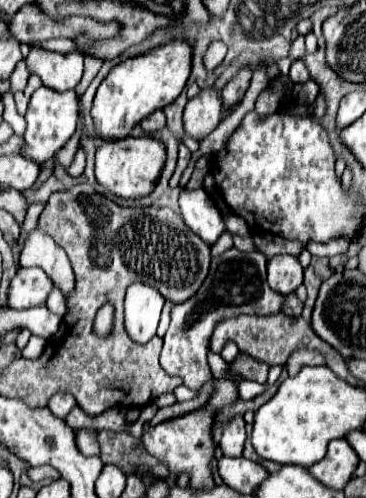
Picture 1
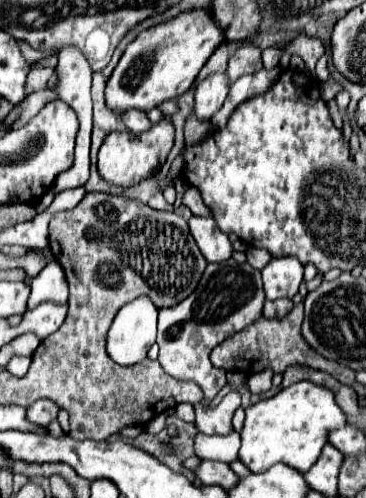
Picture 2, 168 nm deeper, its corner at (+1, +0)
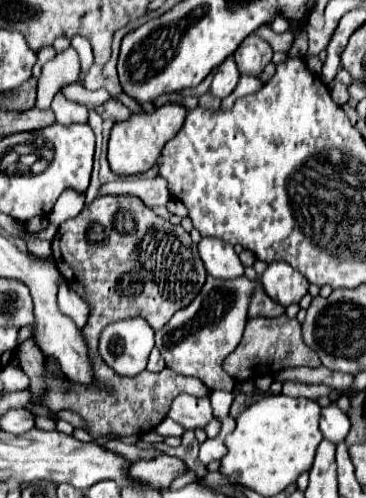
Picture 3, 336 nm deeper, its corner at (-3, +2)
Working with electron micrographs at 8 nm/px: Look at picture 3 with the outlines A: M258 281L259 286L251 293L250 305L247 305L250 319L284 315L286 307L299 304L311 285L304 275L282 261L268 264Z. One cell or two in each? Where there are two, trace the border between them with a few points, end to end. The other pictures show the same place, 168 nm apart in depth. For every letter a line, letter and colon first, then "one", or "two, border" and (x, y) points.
A: two, border (260, 284), (261, 288), (275, 302), (285, 307)

